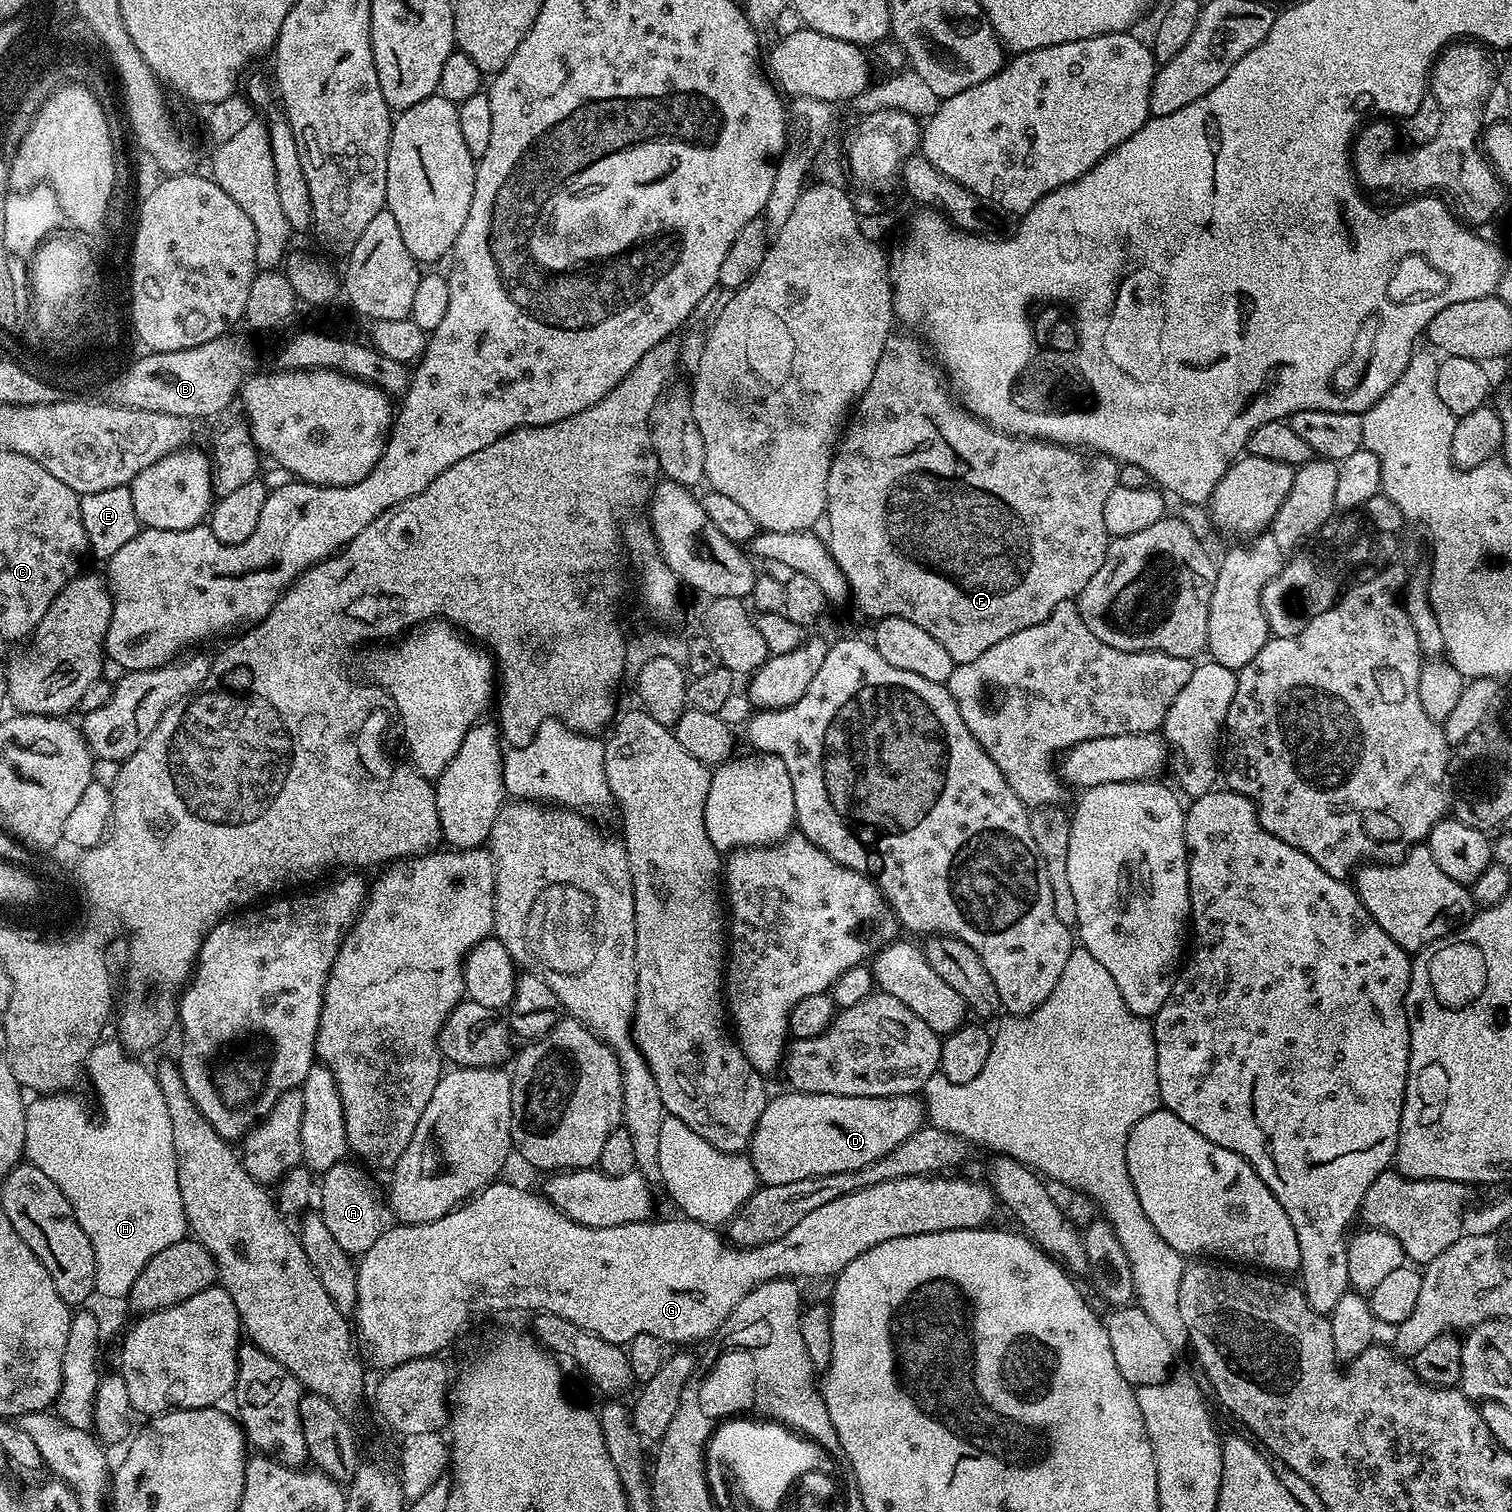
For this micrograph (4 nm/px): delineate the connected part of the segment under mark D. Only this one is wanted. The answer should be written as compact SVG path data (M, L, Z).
M784 1090L781 1096L773 1095L758 1118L758 1126L752 1135L750 1159L756 1179L761 1185L782 1186L782 1182L802 1182L802 1178L814 1178L839 1172L857 1172L880 1160L890 1150L902 1146L910 1134L925 1123L926 1107L919 1095L911 1096L843 1096L842 1094L810 1094Z

